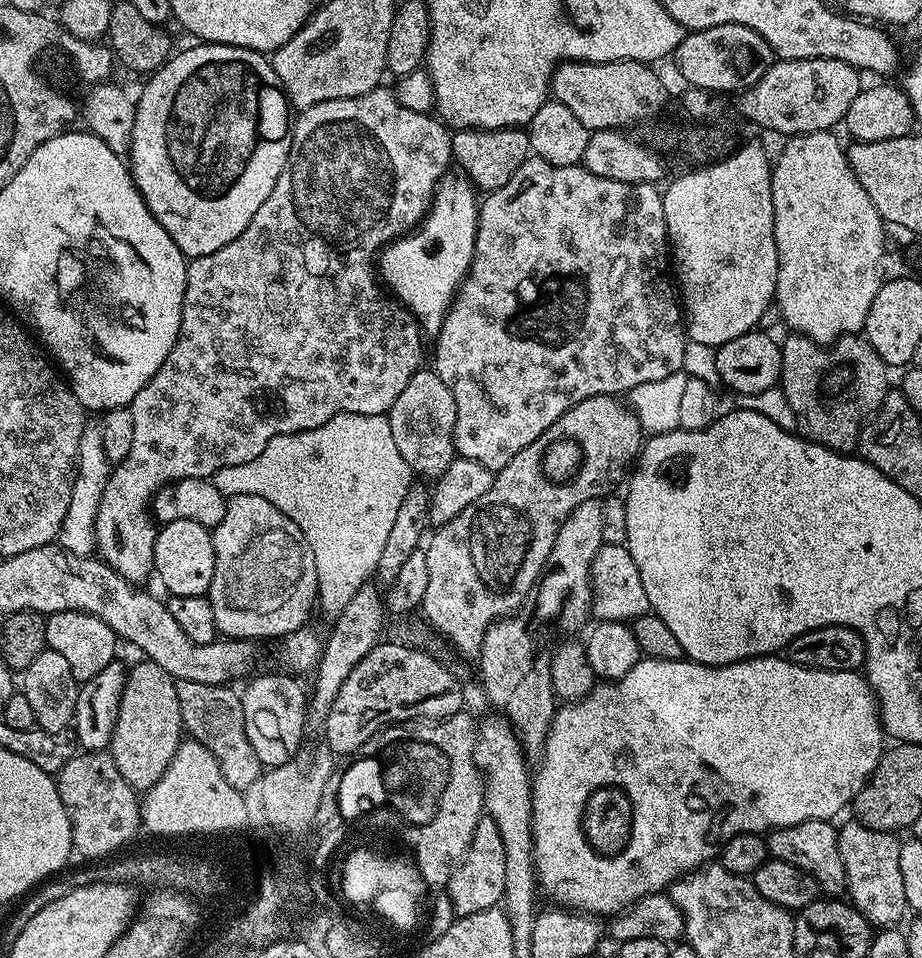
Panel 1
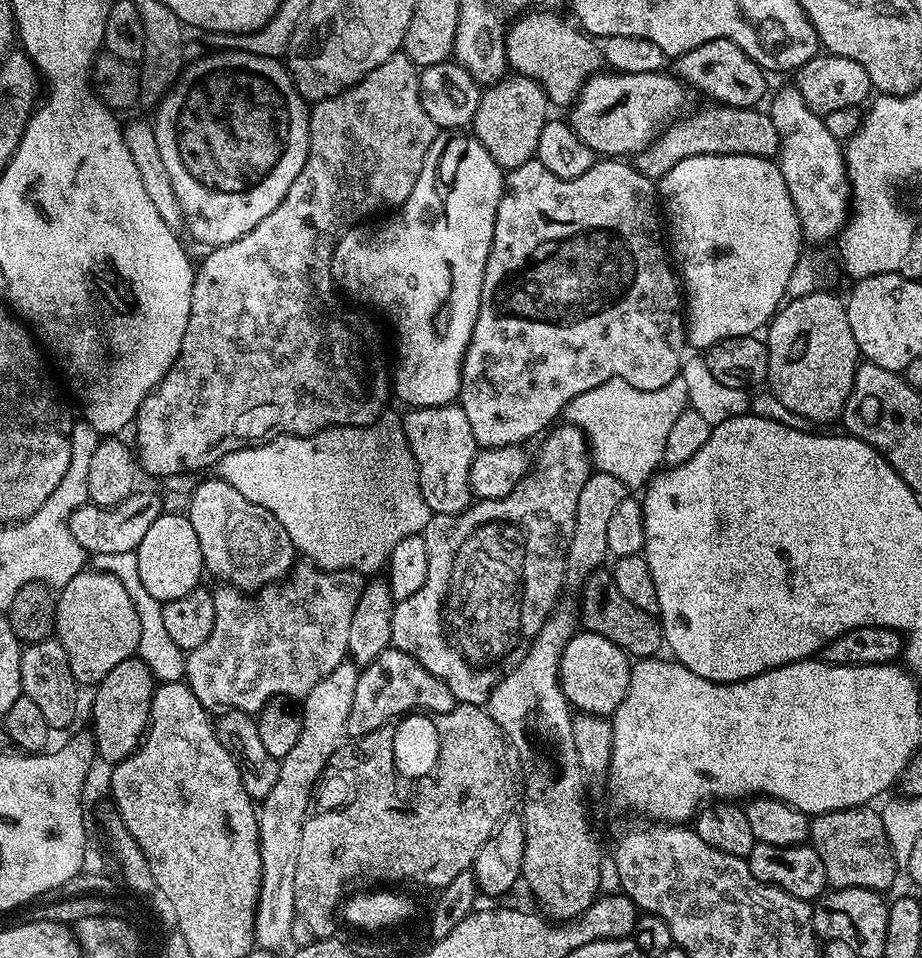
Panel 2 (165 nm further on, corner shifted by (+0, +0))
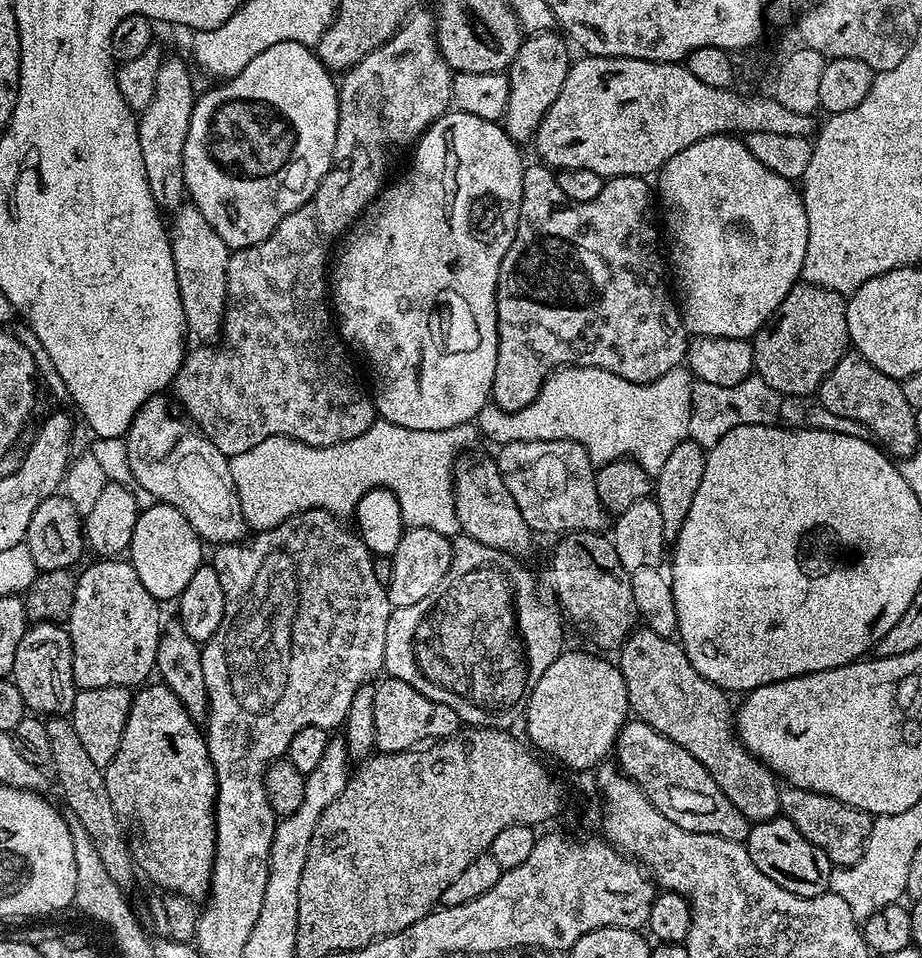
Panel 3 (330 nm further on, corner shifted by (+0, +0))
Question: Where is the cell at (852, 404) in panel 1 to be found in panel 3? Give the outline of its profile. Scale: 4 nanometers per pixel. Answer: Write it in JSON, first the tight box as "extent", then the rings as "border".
{"extent":[751,282,849,397],"border":[[[807,282],[795,284],[790,294],[782,298],[782,306],[778,306],[775,314],[751,337],[755,375],[781,397],[808,396],[811,392],[813,395],[826,374],[830,374],[849,351],[847,309],[841,293]]]}

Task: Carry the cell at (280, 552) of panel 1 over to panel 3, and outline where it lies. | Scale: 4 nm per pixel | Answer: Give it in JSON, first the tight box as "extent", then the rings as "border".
{"extent":[123,394,249,546],"border":[[[164,394],[149,398],[138,409],[128,428],[123,443],[125,442],[124,452],[128,455],[128,468],[132,471],[133,478],[152,495],[153,501],[174,506],[174,510],[178,510],[178,514],[182,514],[182,518],[190,522],[201,541],[209,545],[212,543],[212,546],[243,541],[249,526],[244,520],[242,506],[238,502],[238,490],[234,486],[234,474],[229,457],[224,456],[222,450],[218,450],[218,446],[214,446],[214,442],[207,440],[200,431],[194,430],[193,425],[183,415],[175,416],[172,413],[173,405],[170,400],[168,405],[167,399],[169,400],[169,397]]]}

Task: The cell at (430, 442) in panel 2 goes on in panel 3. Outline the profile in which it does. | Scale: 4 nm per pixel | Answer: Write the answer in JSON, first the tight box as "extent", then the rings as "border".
{"extent":[452,455,534,558],"border":[[[491,455],[467,456],[457,463],[452,482],[461,533],[482,542],[482,546],[490,546],[517,558],[523,557],[523,552],[532,544],[534,533],[526,526],[522,510],[514,506],[514,498],[510,490],[506,490],[506,482],[502,482],[495,459]]]}

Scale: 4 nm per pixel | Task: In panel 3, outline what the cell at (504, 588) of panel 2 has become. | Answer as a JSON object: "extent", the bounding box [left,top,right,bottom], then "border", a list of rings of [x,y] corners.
{"extent":[383,534,566,729],"border":[[[463,534],[455,537],[446,578],[442,578],[422,602],[392,609],[390,622],[386,622],[383,671],[393,680],[414,686],[418,694],[426,694],[426,698],[450,706],[465,725],[507,729],[508,723],[523,713],[526,698],[534,690],[538,678],[546,674],[546,666],[566,648],[561,613],[551,612],[540,601],[535,578],[528,576],[520,563],[517,557],[482,546],[482,542],[474,538]]]}

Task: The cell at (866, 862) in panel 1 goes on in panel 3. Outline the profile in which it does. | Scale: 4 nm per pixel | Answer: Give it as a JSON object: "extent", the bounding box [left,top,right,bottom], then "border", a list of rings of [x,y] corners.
{"extent":[780,786,873,868],"border":[[[791,786],[781,787],[780,811],[783,819],[794,822],[794,826],[798,826],[798,830],[802,830],[802,834],[810,838],[810,842],[814,842],[814,846],[818,846],[826,858],[830,858],[833,866],[848,868],[862,858],[872,829],[873,817],[869,813],[846,802],[838,802],[838,798]]]}

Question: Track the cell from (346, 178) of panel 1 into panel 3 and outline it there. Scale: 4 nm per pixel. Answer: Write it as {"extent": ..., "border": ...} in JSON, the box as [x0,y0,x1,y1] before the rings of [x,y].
{"extent":[170,6,454,458],"border":[[[424,6],[417,8],[386,43],[378,46],[378,50],[366,54],[366,58],[362,58],[362,62],[358,62],[354,67],[347,69],[343,73],[344,81],[341,79],[338,84],[340,97],[338,98],[338,134],[336,135],[334,154],[332,155],[334,166],[324,175],[315,194],[301,208],[286,214],[286,218],[282,218],[282,222],[278,222],[278,226],[274,230],[274,234],[270,234],[270,238],[266,238],[249,248],[237,248],[231,253],[229,265],[226,268],[228,307],[224,310],[222,339],[211,346],[196,346],[200,348],[194,349],[193,352],[191,349],[185,355],[184,361],[180,363],[176,379],[170,385],[170,392],[174,400],[174,395],[176,395],[177,401],[175,400],[175,403],[177,405],[180,403],[184,407],[182,409],[183,415],[195,425],[207,440],[214,442],[214,446],[218,446],[218,450],[222,450],[224,456],[229,458],[237,456],[246,450],[250,450],[250,446],[258,446],[258,442],[266,442],[266,438],[274,438],[275,436],[288,436],[292,440],[309,444],[315,448],[334,446],[342,442],[350,442],[350,438],[358,438],[358,434],[366,434],[366,430],[370,430],[370,426],[375,424],[378,419],[375,403],[365,389],[364,392],[360,389],[360,380],[356,377],[356,372],[352,369],[351,362],[348,361],[348,356],[350,357],[349,349],[334,327],[334,316],[330,311],[330,284],[326,279],[326,269],[329,267],[330,253],[333,251],[334,245],[356,223],[357,216],[376,199],[380,189],[385,187],[386,179],[384,180],[384,175],[388,172],[388,159],[391,158],[392,151],[395,148],[406,147],[405,149],[407,149],[409,146],[415,145],[416,141],[420,139],[420,135],[438,117],[449,111],[452,104],[452,78],[454,73],[442,58],[440,47],[436,41],[436,17],[429,9],[427,12],[426,8]]]}

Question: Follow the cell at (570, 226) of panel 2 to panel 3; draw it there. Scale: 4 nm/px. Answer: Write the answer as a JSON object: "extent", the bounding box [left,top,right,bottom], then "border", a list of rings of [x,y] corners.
{"extent":[491,163,690,412],"border":[[[529,163],[524,169],[522,178],[522,206],[516,227],[516,236],[510,242],[510,250],[506,250],[506,258],[502,258],[502,266],[498,270],[496,283],[496,325],[498,326],[498,358],[494,366],[494,382],[492,383],[491,403],[504,412],[517,412],[525,408],[538,396],[544,381],[557,368],[601,368],[610,370],[610,374],[618,374],[618,378],[626,378],[635,384],[649,384],[671,368],[681,367],[685,363],[690,333],[684,326],[684,317],[680,315],[677,301],[670,291],[670,284],[663,280],[666,276],[666,260],[662,255],[662,232],[658,220],[652,217],[654,208],[654,192],[648,189],[649,181],[642,176],[613,176],[605,179],[602,194],[590,202],[574,202],[562,194],[562,186],[558,186],[556,172],[539,163]]]}

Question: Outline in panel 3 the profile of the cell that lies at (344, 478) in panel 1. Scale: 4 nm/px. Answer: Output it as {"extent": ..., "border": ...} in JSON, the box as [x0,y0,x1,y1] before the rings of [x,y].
{"extent":[230,419,478,538],"border":[[[377,419],[370,430],[366,430],[366,434],[358,434],[358,438],[350,438],[350,442],[315,448],[288,436],[275,436],[231,457],[230,463],[234,486],[238,490],[238,502],[242,506],[244,520],[253,533],[270,530],[286,522],[286,518],[311,508],[321,508],[337,518],[351,517],[366,493],[382,488],[385,492],[394,494],[408,528],[429,528],[438,530],[438,534],[443,536],[455,538],[461,535],[461,530],[456,513],[456,499],[452,493],[454,469],[458,457],[468,450],[463,448],[470,447],[475,440],[478,440],[478,432],[471,423],[447,430],[406,430],[406,426],[394,426]]]}

